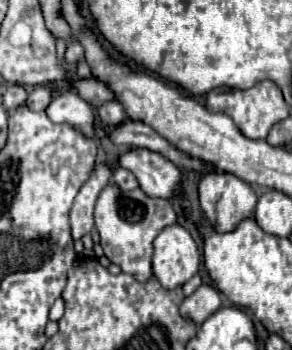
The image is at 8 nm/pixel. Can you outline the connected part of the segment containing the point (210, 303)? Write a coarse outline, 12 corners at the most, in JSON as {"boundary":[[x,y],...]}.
{"boundary":[[202,284],[184,298],[180,314],[202,324],[220,308],[220,292]]}

